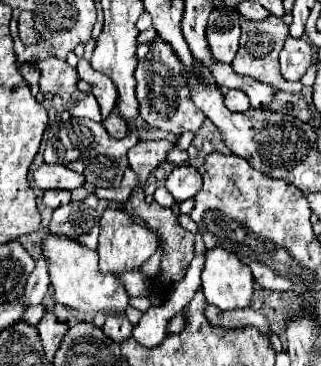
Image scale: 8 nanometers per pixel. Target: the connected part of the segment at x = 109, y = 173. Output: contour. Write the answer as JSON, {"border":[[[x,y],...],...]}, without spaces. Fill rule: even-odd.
{"border":[[[72,117],[70,121],[56,123],[48,129],[48,143],[44,149],[44,161],[66,165],[68,169],[82,173],[86,177],[86,181],[96,187],[118,187],[122,181],[122,175],[128,167],[126,153],[136,143],[138,143],[138,137],[132,133],[126,135],[124,139],[114,139],[108,135],[108,131],[104,129],[102,123]]]}

